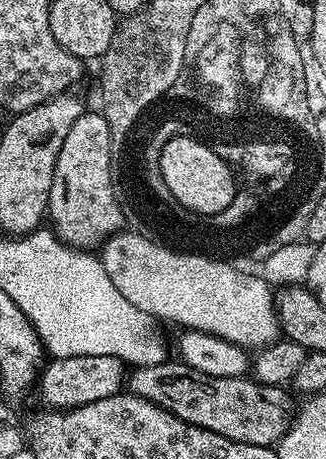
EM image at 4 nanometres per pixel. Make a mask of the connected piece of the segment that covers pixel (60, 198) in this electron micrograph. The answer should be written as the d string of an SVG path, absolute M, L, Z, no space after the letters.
M87 109L73 121L73 129L69 129L65 145L61 145L61 153L57 153L47 215L55 235L76 249L94 248L94 243L102 244L124 226L117 197L117 179L113 174L110 124L102 115Z

